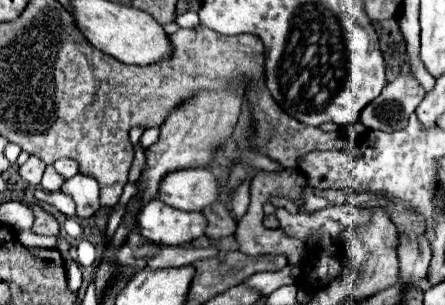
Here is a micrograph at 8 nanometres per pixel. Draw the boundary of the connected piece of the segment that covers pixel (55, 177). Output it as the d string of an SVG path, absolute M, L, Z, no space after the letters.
M46 166L44 176L42 176L42 188L44 188L46 192L56 192L56 190L60 190L62 182L64 182L64 180L60 178L60 174L56 174L54 166Z

